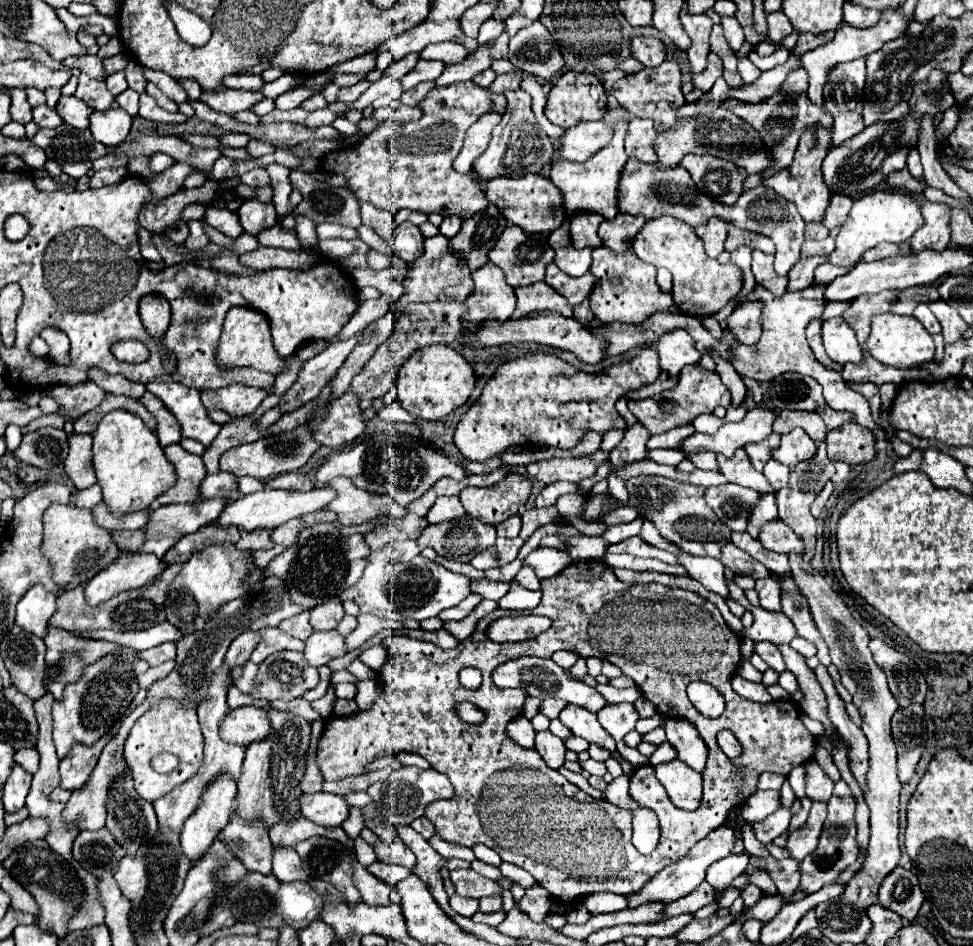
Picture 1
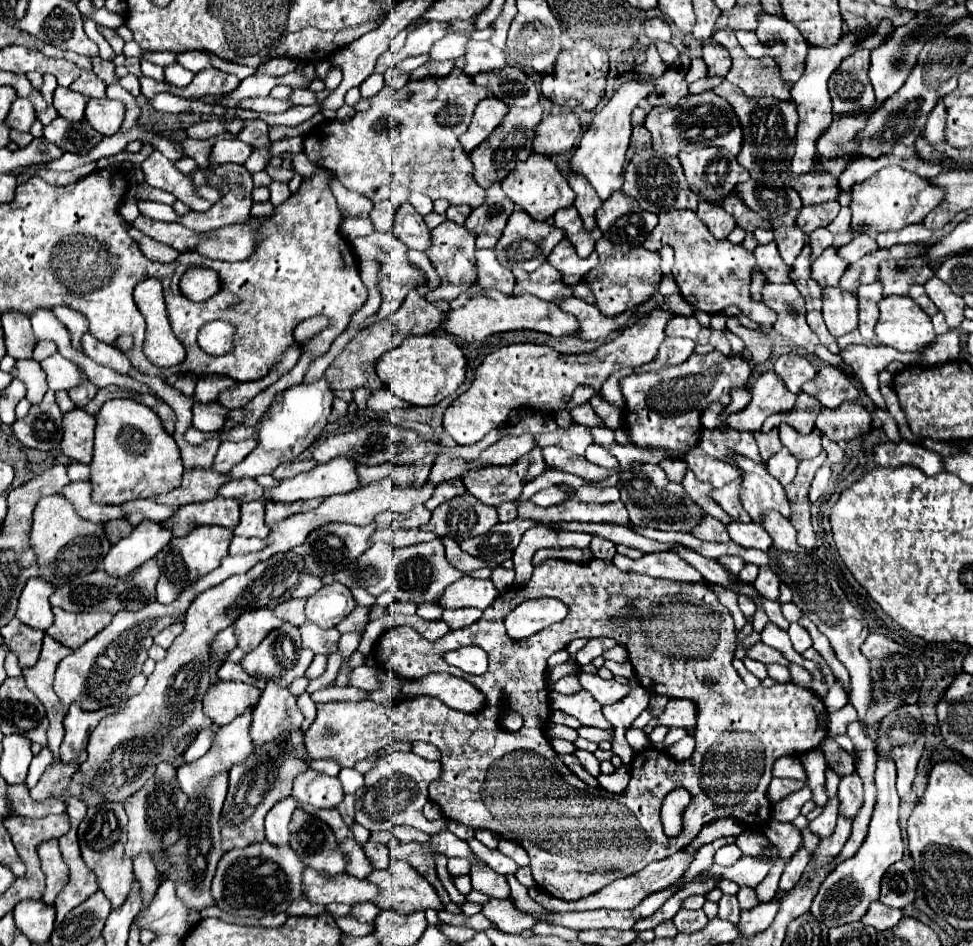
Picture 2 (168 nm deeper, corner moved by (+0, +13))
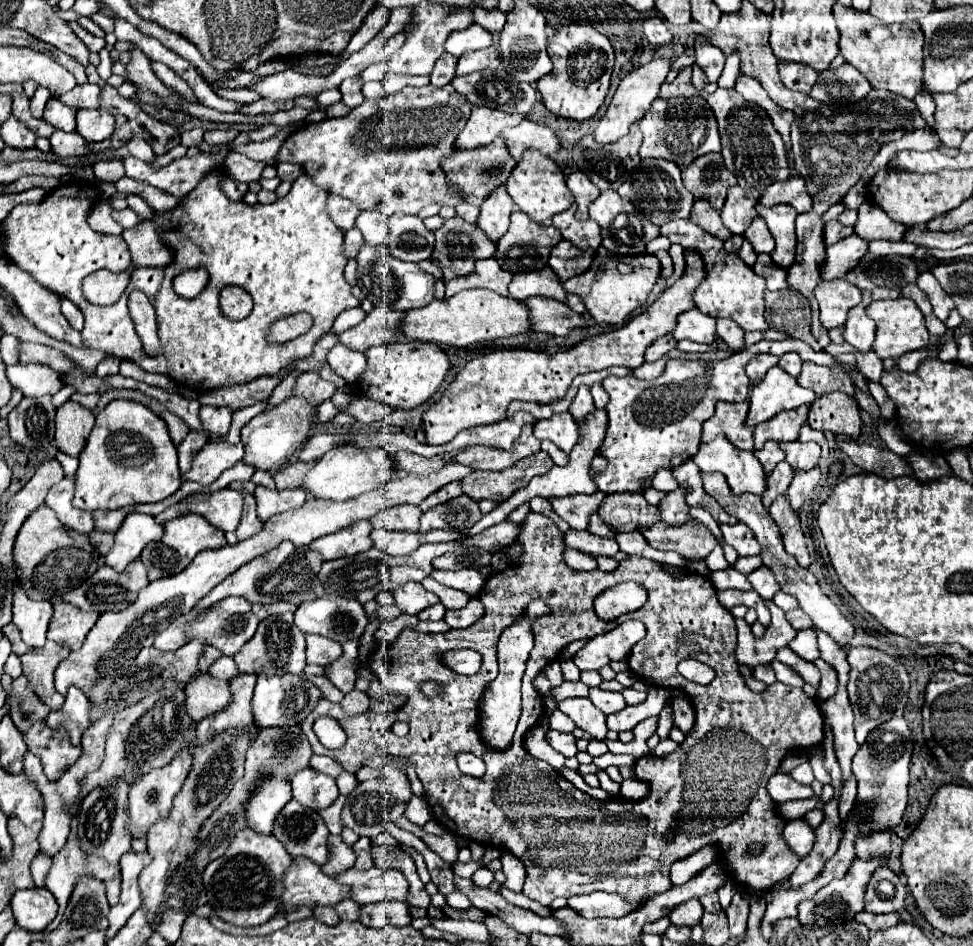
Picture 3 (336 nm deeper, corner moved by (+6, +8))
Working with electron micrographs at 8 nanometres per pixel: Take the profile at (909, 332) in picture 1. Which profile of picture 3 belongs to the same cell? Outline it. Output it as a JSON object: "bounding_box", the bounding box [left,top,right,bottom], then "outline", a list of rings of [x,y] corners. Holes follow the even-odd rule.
{"bounding_box":[866,296,930,360],"outline":[[[900,296],[896,300],[878,300],[878,302],[872,302],[866,308],[866,314],[876,322],[876,340],[874,340],[872,350],[882,360],[886,360],[886,358],[898,360],[906,352],[928,348],[930,334],[928,334],[926,326],[924,326],[924,316],[918,310],[918,306],[914,304],[914,300],[904,298],[904,296]]]}

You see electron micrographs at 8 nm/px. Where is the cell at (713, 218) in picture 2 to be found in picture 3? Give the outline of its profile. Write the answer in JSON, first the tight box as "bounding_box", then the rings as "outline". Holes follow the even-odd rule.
{"bounding_box":[690,198,732,240],"outline":[[[698,198],[694,202],[694,208],[692,208],[692,214],[690,214],[690,220],[694,224],[698,224],[700,228],[704,228],[706,232],[710,232],[712,236],[720,238],[720,240],[728,240],[732,236],[732,232],[722,224],[720,220],[720,212],[714,210],[706,200]]]}

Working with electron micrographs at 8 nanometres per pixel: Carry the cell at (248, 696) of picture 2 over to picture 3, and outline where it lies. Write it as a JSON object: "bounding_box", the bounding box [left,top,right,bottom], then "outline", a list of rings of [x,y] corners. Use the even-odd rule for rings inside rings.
{"bounding_box":[184,672,232,722],"outline":[[[198,672],[184,686],[184,692],[186,692],[186,702],[184,702],[186,712],[194,722],[226,708],[226,704],[232,700],[228,682],[218,680],[208,672]]]}

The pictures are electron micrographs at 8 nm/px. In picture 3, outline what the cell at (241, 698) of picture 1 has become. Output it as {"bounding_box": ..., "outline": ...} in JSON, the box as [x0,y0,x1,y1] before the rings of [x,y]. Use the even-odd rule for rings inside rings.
{"bounding_box":[210,656,238,680],"outline":[[[220,656],[210,666],[210,674],[216,678],[222,678],[222,680],[230,680],[230,678],[234,678],[234,674],[238,674],[238,666],[232,656]]]}

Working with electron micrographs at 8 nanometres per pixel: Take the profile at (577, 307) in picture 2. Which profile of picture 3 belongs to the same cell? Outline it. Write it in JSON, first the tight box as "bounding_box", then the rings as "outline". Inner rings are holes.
{"bounding_box":[522,296,594,336],"outline":[[[534,296],[526,298],[522,304],[526,304],[528,308],[528,320],[534,332],[566,336],[572,328],[594,324],[592,320],[584,320],[584,316],[576,314],[572,308],[568,308],[564,302],[558,300]]]}

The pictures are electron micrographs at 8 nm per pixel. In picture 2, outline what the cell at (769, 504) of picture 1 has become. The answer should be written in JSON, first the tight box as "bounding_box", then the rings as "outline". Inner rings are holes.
{"bounding_box":[712,479,752,523],"outline":[[[736,479],[720,489],[714,489],[712,491],[712,499],[716,499],[720,503],[720,507],[730,515],[734,517],[736,521],[742,521],[742,523],[750,523],[752,519],[748,519],[748,513],[744,511],[742,503],[740,503],[740,485],[742,485],[742,479]]]}

